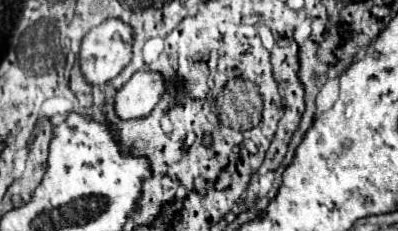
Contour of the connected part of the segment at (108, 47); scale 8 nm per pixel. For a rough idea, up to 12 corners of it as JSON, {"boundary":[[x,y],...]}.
{"boundary":[[119,18],[81,44],[89,84],[113,80],[131,60],[133,28]]}

